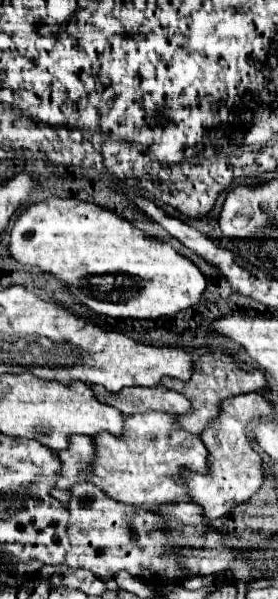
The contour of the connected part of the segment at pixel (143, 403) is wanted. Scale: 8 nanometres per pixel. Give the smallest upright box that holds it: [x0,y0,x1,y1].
[93,385,191,415]

